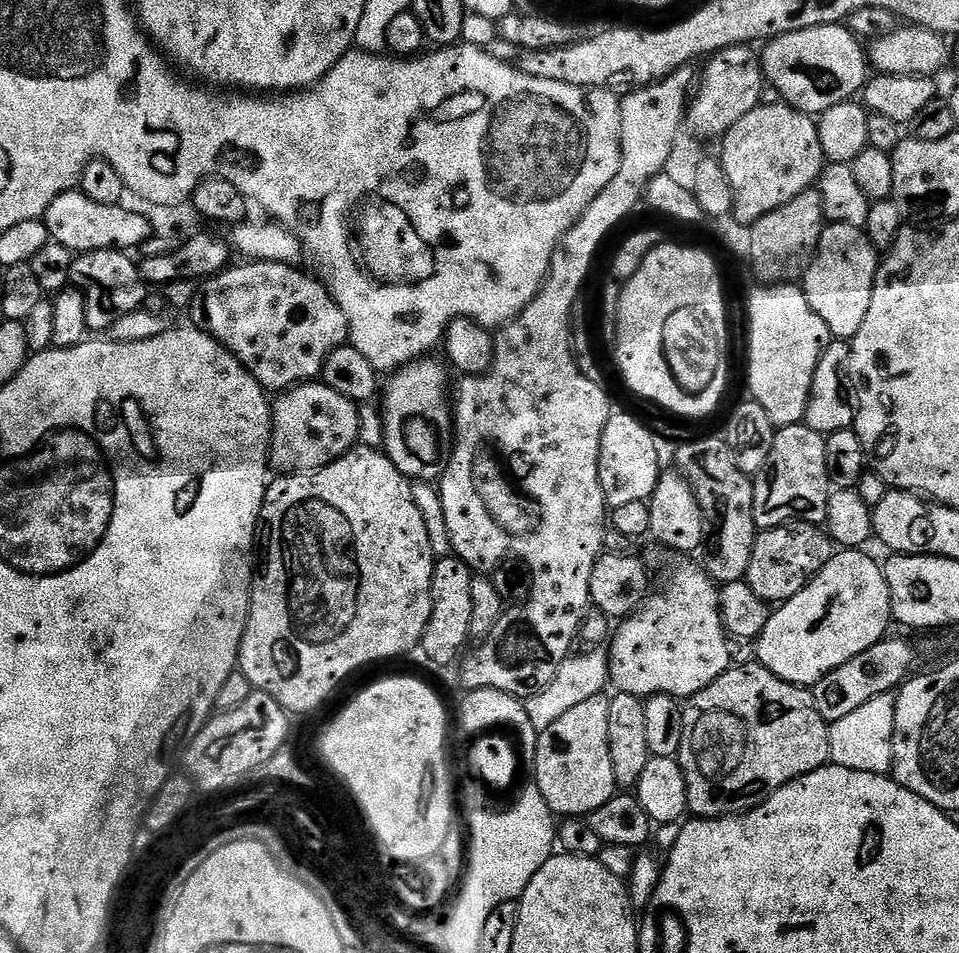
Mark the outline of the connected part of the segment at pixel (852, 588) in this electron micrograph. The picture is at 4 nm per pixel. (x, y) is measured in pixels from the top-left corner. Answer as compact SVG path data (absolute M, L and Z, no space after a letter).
M864 550L837 551L801 592L783 601L773 611L764 632L754 641L755 659L763 668L791 684L814 686L828 672L850 662L850 658L858 658L858 654L870 650L889 635L888 623L891 625L894 620L890 586L884 577L881 561L866 553Z

